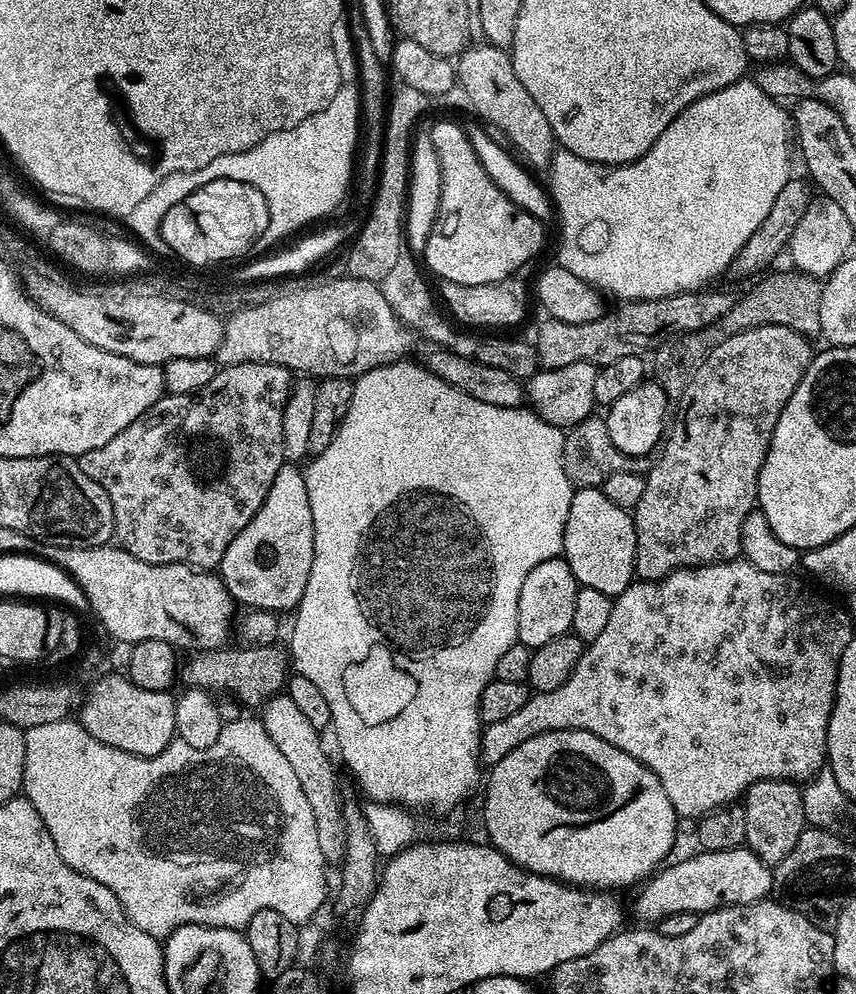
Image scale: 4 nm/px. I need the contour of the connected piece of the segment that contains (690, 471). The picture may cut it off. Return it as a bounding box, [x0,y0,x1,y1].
[634,326,814,580]

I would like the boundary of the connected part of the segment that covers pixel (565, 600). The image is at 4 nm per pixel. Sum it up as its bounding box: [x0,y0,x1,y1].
[518,556,577,648]

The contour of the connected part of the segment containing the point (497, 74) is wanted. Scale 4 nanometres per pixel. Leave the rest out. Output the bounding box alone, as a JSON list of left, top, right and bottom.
[456,42,558,169]

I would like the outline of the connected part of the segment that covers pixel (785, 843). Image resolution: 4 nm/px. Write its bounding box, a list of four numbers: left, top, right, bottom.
[742,779,807,866]

